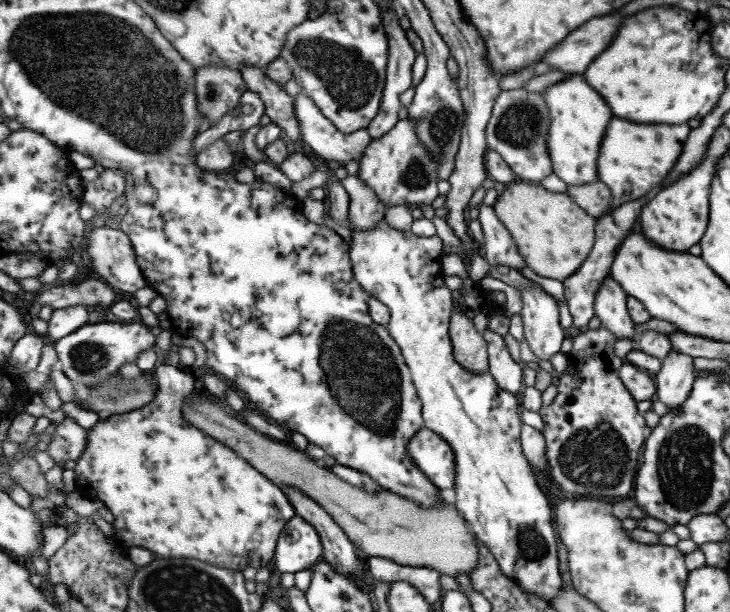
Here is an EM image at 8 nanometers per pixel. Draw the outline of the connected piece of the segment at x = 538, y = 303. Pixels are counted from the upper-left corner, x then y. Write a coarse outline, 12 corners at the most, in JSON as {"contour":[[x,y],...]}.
{"contour":[[535,282],[517,290],[523,338],[551,360],[567,336],[559,304]]}

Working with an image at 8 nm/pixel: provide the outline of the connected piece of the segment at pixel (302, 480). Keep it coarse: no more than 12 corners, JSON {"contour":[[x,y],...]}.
{"contour":[[203,392],[185,418],[319,502],[373,562],[475,576],[457,504],[367,492]]}

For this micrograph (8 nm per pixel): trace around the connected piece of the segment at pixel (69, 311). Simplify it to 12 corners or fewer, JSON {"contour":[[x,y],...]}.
{"contour":[[85,306],[53,312],[47,342],[59,342],[87,326]]}

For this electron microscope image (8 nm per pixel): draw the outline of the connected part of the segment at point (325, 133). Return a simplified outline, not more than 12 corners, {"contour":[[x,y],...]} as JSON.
{"contour":[[303,92],[293,98],[307,150],[361,162],[369,130],[347,136]]}

